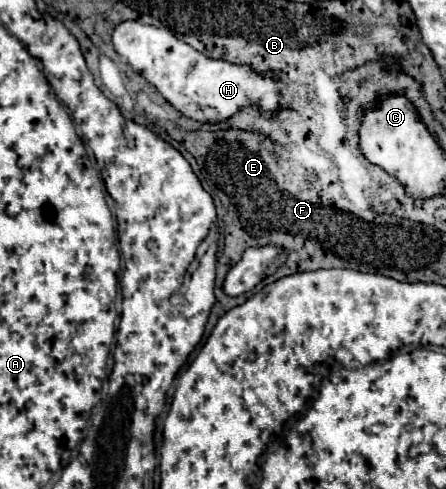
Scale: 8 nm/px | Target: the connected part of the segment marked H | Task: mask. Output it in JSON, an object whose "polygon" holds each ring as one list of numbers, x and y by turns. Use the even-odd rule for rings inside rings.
{"polygon":[[138,21,120,23,112,33,112,43,118,55,124,57,130,67,138,71,148,83,152,83,172,107,176,107,186,117,202,123,224,121,250,103,272,113,278,109,280,91,286,87,272,75,264,77,250,71,250,67,230,65,226,61,210,61,190,45,178,41,166,29,144,25]]}

